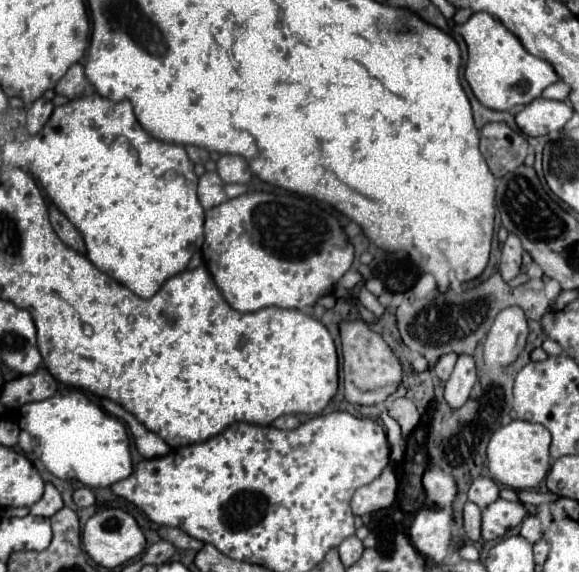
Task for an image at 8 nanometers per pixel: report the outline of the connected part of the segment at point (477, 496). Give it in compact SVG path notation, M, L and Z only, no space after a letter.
M478 477L470 485L468 499L472 503L476 503L480 509L484 509L486 505L490 505L492 501L498 499L498 493L500 493L500 487L496 481L492 481L490 477Z

